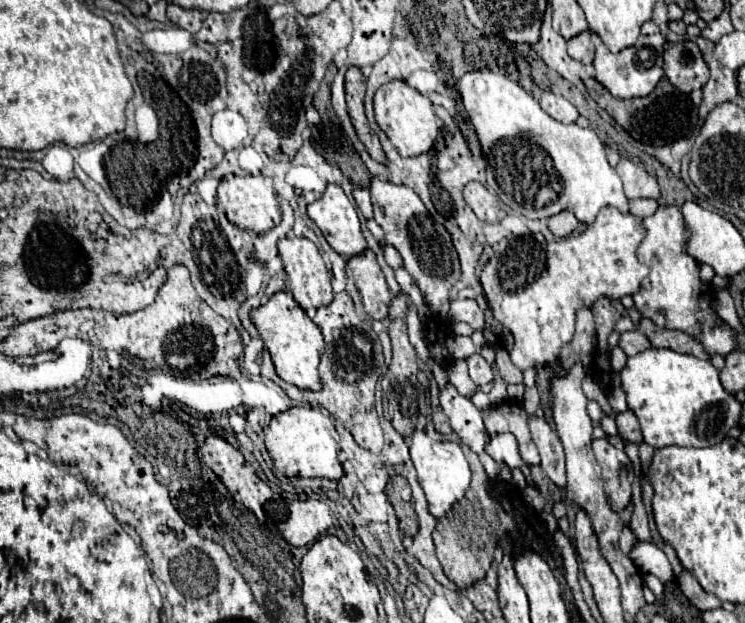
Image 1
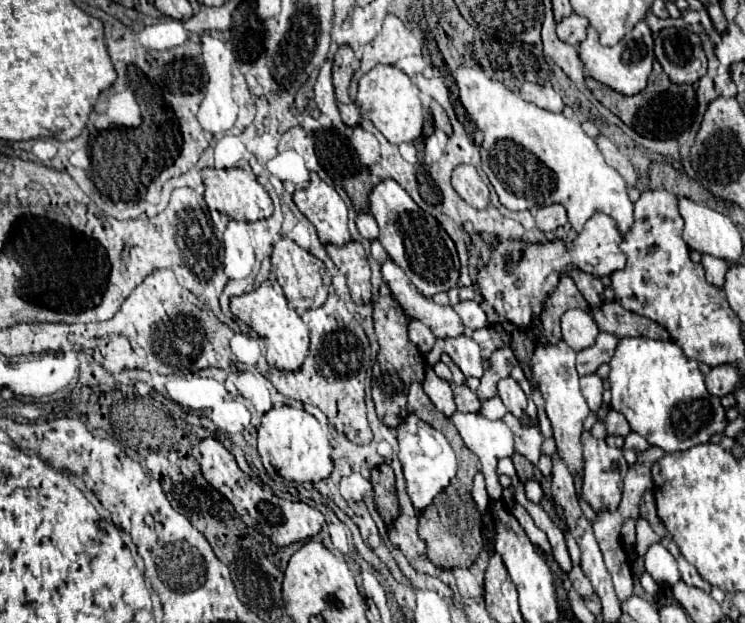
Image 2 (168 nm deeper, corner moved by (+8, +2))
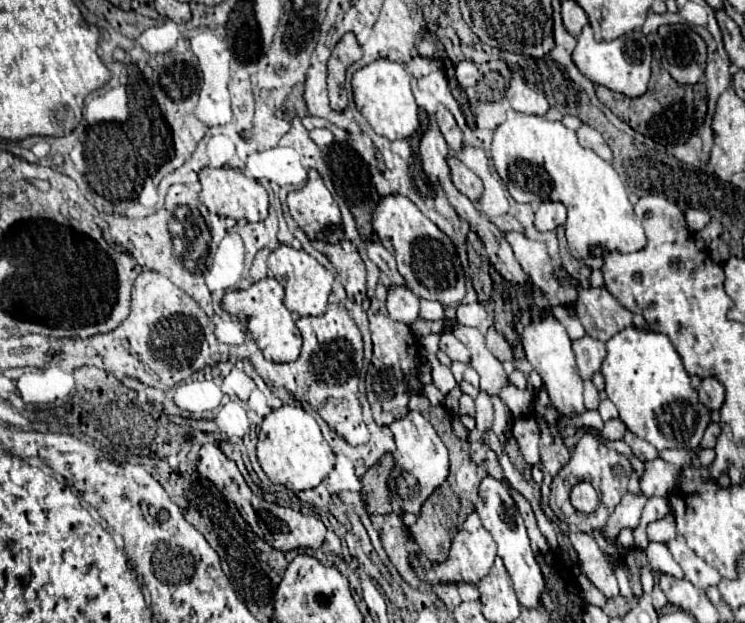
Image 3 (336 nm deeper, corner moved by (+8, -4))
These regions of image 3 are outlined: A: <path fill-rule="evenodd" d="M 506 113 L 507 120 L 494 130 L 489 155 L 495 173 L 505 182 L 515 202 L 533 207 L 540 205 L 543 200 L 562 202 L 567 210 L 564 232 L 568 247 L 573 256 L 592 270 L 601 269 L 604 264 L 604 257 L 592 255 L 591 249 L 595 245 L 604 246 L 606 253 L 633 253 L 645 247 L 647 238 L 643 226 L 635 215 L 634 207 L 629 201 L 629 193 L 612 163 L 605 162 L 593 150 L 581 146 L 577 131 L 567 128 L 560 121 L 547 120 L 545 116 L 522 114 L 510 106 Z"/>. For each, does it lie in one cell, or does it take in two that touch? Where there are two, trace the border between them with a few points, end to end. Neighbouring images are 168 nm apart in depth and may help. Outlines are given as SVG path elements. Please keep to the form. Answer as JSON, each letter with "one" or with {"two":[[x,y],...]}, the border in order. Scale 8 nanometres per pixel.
{"A":"one"}

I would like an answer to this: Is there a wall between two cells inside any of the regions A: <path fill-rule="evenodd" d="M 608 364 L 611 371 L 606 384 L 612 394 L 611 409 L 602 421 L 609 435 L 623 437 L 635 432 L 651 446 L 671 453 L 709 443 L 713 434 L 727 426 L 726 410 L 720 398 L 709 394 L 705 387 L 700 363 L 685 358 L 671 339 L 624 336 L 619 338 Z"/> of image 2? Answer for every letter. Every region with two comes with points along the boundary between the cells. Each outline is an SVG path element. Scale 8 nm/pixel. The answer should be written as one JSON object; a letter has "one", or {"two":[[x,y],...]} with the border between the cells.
{"A":{"two":[[611,409],[618,411],[626,419],[632,431]]}}

